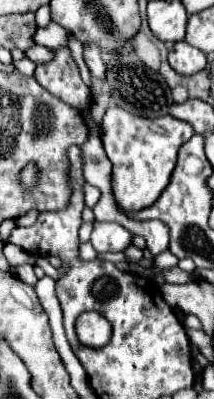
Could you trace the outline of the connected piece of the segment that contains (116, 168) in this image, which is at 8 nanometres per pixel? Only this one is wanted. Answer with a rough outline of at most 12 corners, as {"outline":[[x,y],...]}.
{"outline":[[111,105],[101,141],[113,195],[141,211],[169,185],[193,127]]}

